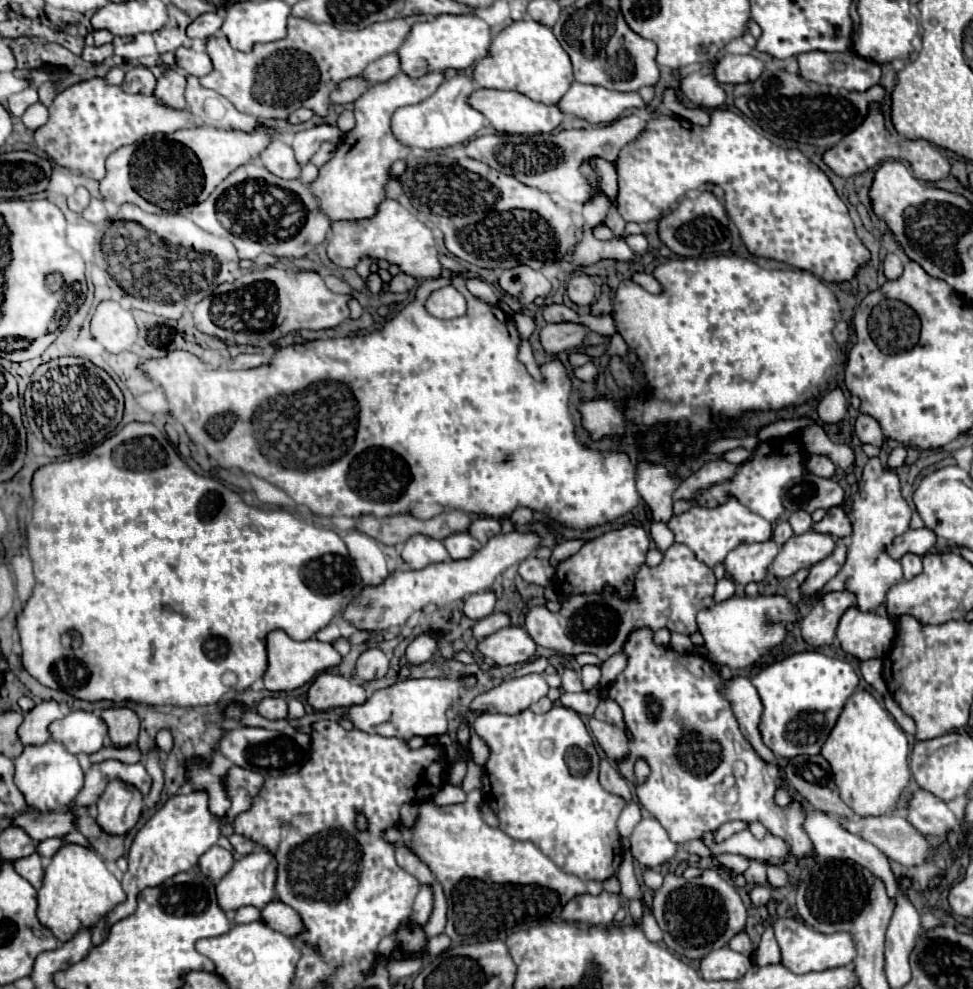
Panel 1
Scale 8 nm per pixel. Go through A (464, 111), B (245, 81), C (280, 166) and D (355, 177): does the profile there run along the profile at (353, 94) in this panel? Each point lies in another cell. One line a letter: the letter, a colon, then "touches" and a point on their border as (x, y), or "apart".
A: apart
B: touches (339, 84)
C: apart
D: touches (362, 94)

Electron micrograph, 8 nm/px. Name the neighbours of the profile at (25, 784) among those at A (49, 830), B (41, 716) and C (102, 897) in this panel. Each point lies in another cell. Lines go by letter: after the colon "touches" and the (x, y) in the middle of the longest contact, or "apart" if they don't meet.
A: touches (47, 812)
B: touches (37, 745)
C: apart

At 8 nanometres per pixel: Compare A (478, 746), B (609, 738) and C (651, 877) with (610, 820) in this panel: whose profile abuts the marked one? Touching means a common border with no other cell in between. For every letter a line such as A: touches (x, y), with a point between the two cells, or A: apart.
A: touches (486, 746)
B: touches (589, 730)
C: apart

